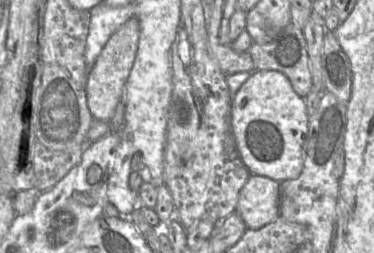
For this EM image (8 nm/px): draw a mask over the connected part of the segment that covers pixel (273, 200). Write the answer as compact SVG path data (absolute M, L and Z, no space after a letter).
M251 174L241 189L236 207L247 229L260 229L280 217L280 182Z

